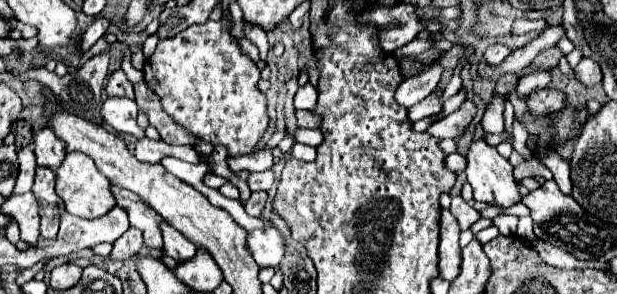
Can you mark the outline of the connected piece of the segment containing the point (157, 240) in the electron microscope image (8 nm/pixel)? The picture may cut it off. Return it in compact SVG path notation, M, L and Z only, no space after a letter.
M113 188L111 192L117 198L117 206L125 208L129 214L129 222L133 228L143 232L145 246L149 250L163 250L163 234L161 234L161 224L165 222L163 216L159 216L149 204L145 204L137 194L123 190L123 188Z

